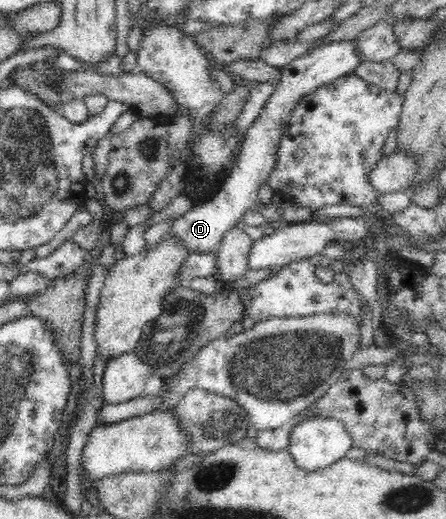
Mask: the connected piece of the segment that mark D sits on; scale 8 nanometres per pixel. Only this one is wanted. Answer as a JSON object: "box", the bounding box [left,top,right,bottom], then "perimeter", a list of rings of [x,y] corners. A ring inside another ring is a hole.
{"box":[168,39,361,253],"perimeter":[[[357,39],[325,44],[280,69],[281,81],[246,133],[240,149],[241,157],[229,177],[215,191],[211,199],[206,199],[198,206],[194,205],[185,212],[185,215],[176,218],[168,229],[170,235],[178,237],[184,243],[189,253],[216,252],[227,231],[235,228],[242,221],[243,215],[258,205],[259,189],[275,170],[279,141],[283,135],[283,127],[291,117],[291,111],[303,97],[317,92],[317,89],[336,81],[338,77],[353,73],[361,65],[355,41]]]}

